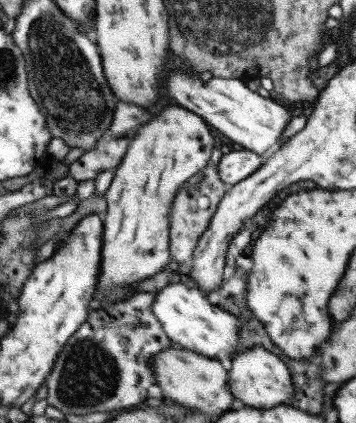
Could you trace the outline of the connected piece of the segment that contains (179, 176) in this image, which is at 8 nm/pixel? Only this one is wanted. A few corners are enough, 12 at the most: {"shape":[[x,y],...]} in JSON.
{"shape":[[201,116],[141,125],[105,194],[93,307],[131,299],[172,254],[181,187],[210,162]]}

